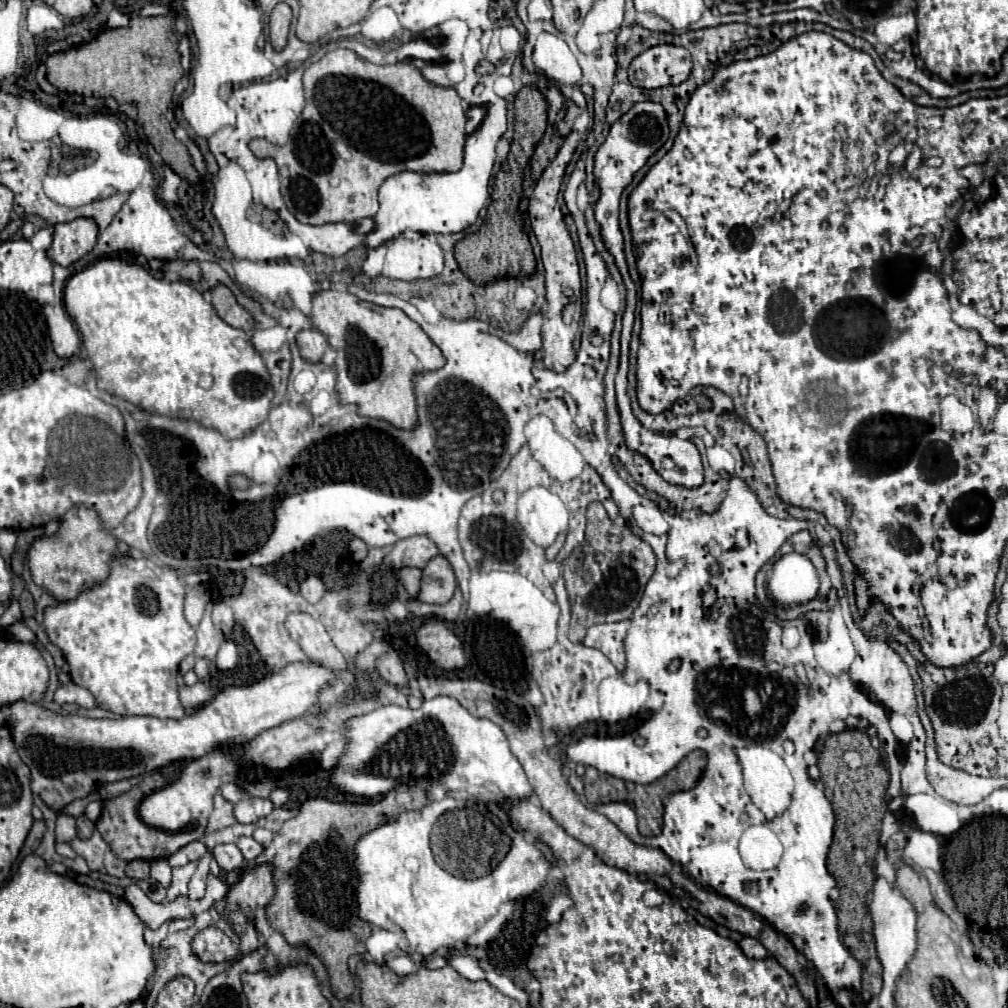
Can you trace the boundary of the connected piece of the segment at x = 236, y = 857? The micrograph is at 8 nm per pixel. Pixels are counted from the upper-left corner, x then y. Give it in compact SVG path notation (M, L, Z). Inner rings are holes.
M218 844L218 846L214 846L212 856L216 858L220 870L224 870L224 872L236 870L244 862L244 856L242 856L242 852L238 850L236 844Z

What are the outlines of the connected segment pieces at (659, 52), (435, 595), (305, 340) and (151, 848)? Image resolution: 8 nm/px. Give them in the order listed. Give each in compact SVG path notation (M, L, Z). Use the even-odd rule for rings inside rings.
M662 44L638 54L628 66L628 80L638 88L662 88L680 84L692 70L690 52L682 46Z
M434 556L422 570L420 592L416 600L428 604L446 604L456 590L456 576L450 562L442 556Z
M314 328L312 330L302 330L296 336L296 344L298 344L300 356L306 362L320 362L322 356L324 356L324 350L328 346L326 338L318 330L314 330Z
M152 774L150 778L142 780L138 786L134 786L132 790L116 796L116 798L110 798L110 800L104 800L104 806L102 806L102 814L96 822L96 828L98 832L102 834L102 838L108 842L108 846L112 848L112 852L116 854L116 858L124 860L124 862L132 862L132 860L162 860L162 858L168 858L170 854L174 854L176 850L180 850L182 846L186 846L188 842L194 842L194 840L200 840L204 834L188 834L188 836L180 836L176 832L164 832L164 830L158 830L158 828L152 828L148 824L144 824L142 820L138 820L136 812L138 812L138 806L140 802L154 790L160 790L166 786L166 778L160 776L160 774Z

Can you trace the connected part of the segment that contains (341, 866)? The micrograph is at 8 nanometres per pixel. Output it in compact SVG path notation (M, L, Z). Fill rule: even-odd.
M312 798L302 804L298 816L282 824L272 844L252 862L252 866L270 864L274 868L276 894L266 906L270 926L280 932L290 946L306 946L322 960L328 970L332 994L340 1000L350 998L356 988L348 972L348 958L352 954L362 954L364 942L370 936L370 924L358 918L354 846L364 834L398 814L400 810L394 810L392 806L384 808L384 802L340 804ZM332 830L336 836L330 836Z

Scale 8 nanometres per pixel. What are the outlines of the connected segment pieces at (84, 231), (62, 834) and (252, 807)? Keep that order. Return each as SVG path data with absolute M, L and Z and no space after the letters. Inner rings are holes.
M78 218L54 228L54 242L48 248L48 258L60 266L70 266L96 246L98 226L94 220Z
M60 814L56 818L56 840L72 842L76 838L76 818L68 814Z
M244 798L234 806L234 818L240 824L254 824L262 816L268 816L274 806L262 798Z

